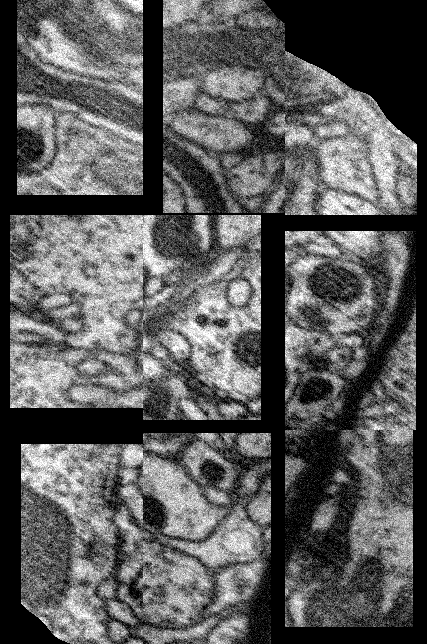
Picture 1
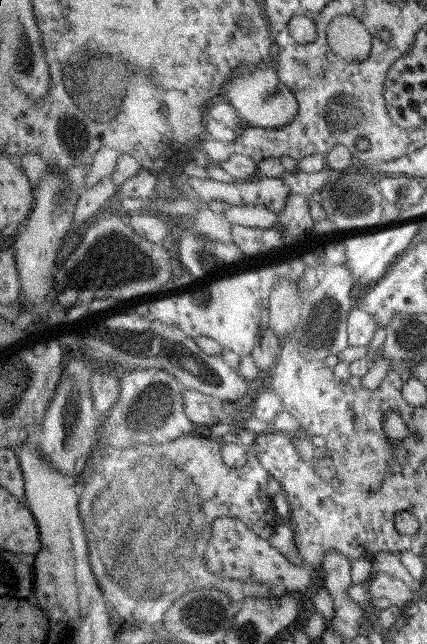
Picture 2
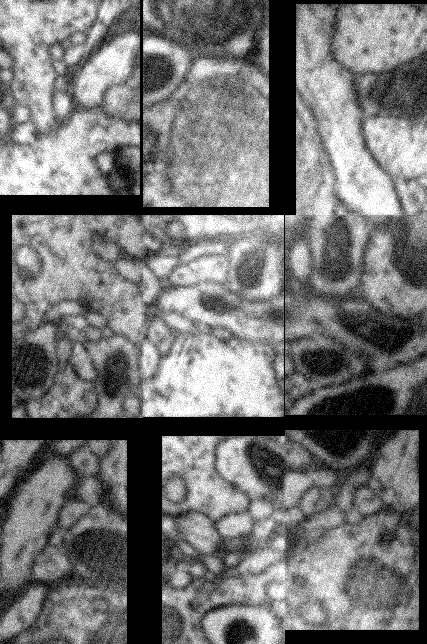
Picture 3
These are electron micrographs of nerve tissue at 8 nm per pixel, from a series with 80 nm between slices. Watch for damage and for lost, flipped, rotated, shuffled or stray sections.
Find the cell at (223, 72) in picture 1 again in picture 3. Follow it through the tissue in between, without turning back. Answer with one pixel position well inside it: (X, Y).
(406, 150)

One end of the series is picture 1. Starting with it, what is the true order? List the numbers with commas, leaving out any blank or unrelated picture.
1, 2, 3

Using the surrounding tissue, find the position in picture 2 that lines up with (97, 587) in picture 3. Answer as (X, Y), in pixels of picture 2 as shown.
(360, 159)

